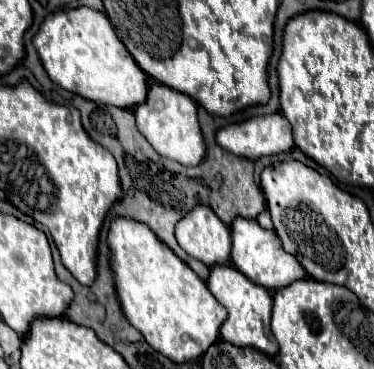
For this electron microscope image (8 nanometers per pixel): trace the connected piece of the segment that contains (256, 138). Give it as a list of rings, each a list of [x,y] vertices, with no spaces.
[[[280,112],[230,124],[216,132],[216,140],[224,150],[250,160],[288,152],[294,146],[292,126]]]

